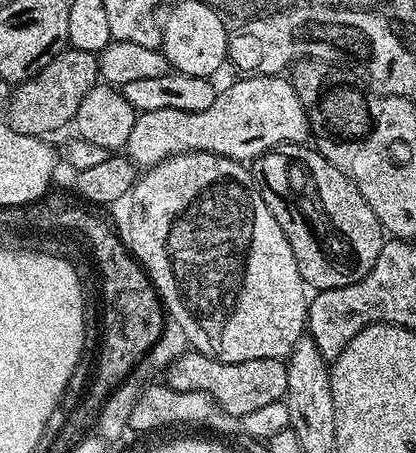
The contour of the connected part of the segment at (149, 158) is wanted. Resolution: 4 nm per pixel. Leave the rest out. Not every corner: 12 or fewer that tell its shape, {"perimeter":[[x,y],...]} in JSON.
{"perimeter":[[282,75],[239,79],[207,107],[140,113],[124,147],[150,168],[181,153],[251,162],[308,141]]}

